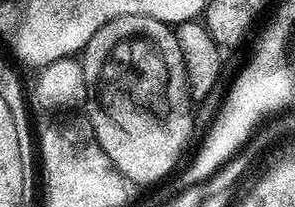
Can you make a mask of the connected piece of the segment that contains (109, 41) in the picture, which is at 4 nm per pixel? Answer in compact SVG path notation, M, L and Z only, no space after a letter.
M144 16L113 18L105 22L93 38L89 38L81 53L81 63L87 95L85 118L93 130L95 141L111 159L111 165L132 185L155 186L166 181L176 171L175 163L182 158L183 147L190 142L191 131L195 128L191 121L192 105L181 83L181 61L174 31L159 20Z

